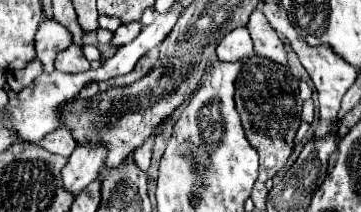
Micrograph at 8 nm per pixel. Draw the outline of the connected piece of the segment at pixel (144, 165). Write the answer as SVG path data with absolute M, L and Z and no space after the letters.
M150 136L145 142L142 147L138 148L137 151L133 153L134 161L144 172L146 172L150 166L154 138Z

